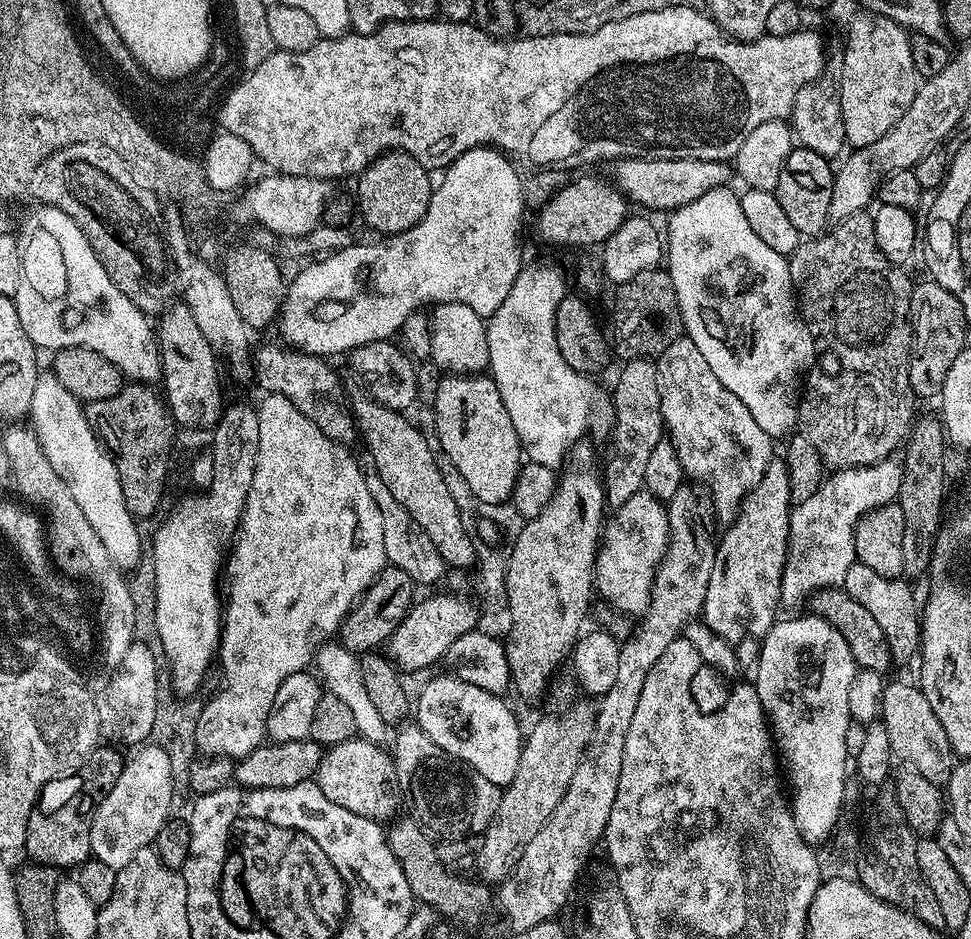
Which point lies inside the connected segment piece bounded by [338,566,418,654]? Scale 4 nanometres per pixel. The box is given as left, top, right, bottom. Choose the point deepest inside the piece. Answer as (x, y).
(372, 621)

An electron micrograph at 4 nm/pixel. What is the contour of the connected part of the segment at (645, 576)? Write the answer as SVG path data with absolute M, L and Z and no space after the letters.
M638 491L611 513L603 529L602 540L606 548L608 544L607 603L617 613L628 618L644 615L652 601L652 583L656 578L656 568L666 554L669 539L667 507L648 491Z

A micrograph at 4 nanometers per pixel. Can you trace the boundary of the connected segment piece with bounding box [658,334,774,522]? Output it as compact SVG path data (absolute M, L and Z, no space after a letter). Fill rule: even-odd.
M686 334L679 336L677 340L670 342L670 346L666 346L666 350L662 350L662 354L658 357L658 367L661 392L661 418L664 420L667 435L676 448L678 462L681 463L684 469L684 475L689 481L695 482L706 489L707 495L712 502L712 511L715 519L717 521L724 520L723 522L731 522L740 513L741 504L744 503L744 499L754 490L754 486L758 486L758 482L762 482L762 474L766 474L769 464L774 459L774 453L772 453L773 437L768 436L766 430L762 430L762 426L758 426L758 422L754 422L754 417L750 414L750 410L746 410L746 406L742 406L742 402L738 402L738 398L734 398L734 394L730 394L730 390L726 390L726 386L722 386L722 382L718 382L718 378L714 378L714 370L710 370L710 362L706 362L706 358L702 358L698 346L694 346L694 342Z

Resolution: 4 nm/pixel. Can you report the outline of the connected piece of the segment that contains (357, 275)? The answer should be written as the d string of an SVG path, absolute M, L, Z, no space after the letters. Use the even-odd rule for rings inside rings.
M491 147L471 148L460 155L454 163L443 169L444 176L432 189L430 206L426 208L426 214L422 222L418 222L410 230L397 232L395 234L385 235L377 244L357 244L351 242L342 249L325 255L323 258L317 258L311 264L306 264L304 269L297 277L287 285L284 294L284 304L278 313L278 329L280 328L279 339L287 347L304 352L306 355L314 355L323 358L331 358L339 352L350 354L358 346L366 346L370 342L379 340L392 340L399 333L400 327L410 318L412 312L419 312L425 306L435 306L437 304L465 304L474 310L474 314L485 318L492 316L502 302L506 302L506 294L510 294L510 288L518 278L522 267L520 261L520 231L524 228L524 188L520 185L520 176L516 173L516 168L505 153Z

